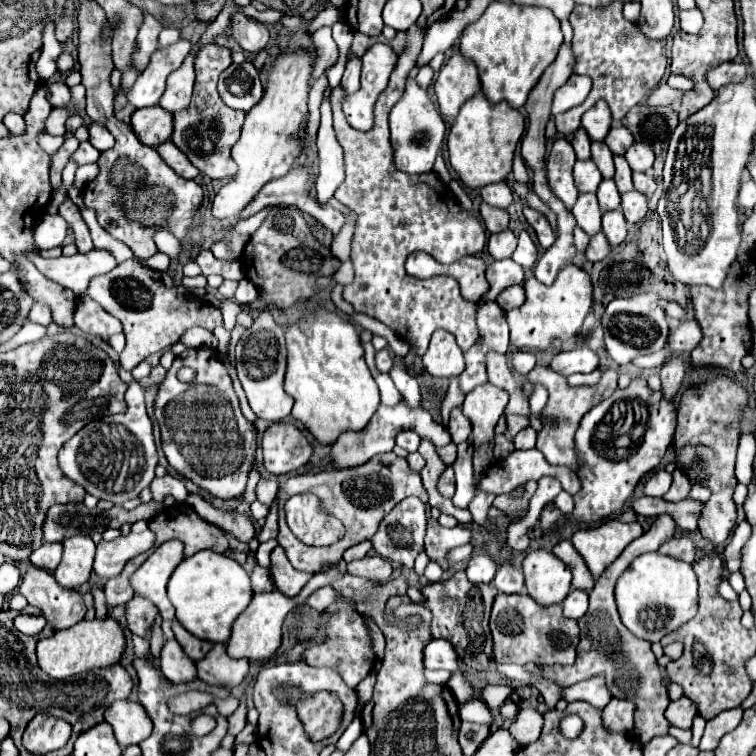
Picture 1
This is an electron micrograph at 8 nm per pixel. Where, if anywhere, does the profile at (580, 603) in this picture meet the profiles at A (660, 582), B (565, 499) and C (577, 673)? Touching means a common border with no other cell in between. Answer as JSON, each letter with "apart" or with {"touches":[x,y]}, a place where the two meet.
{"A":"apart","B":"apart","C":{"touches":[587,608]}}

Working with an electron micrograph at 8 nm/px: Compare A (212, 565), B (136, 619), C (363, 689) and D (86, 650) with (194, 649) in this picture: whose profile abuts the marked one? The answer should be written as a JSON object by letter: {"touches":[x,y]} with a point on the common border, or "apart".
{"A":{"touches":[191,632]},"B":"apart","C":"apart","D":"apart"}

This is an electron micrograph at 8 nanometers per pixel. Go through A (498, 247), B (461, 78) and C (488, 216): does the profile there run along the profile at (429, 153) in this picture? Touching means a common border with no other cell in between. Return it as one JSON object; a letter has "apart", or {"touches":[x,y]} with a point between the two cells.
{"A":"apart","B":{"touches":[438,111]},"C":"apart"}

